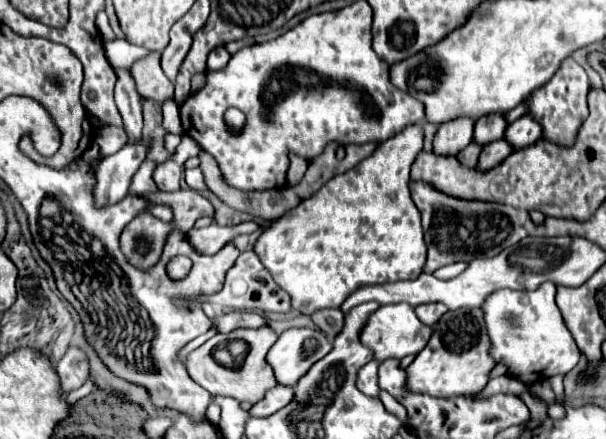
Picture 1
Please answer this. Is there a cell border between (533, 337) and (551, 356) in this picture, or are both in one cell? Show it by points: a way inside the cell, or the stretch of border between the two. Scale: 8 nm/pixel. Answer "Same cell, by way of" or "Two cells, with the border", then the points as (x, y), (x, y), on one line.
Same cell, by way of (544, 347)

